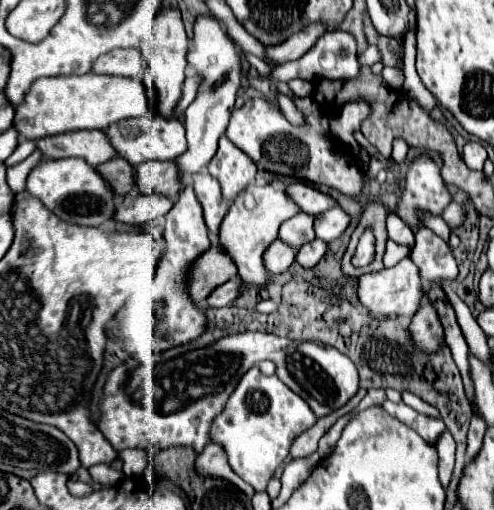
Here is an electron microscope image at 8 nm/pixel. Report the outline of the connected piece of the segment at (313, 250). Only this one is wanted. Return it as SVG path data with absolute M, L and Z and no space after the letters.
M315 238L315 240L311 240L311 242L307 242L307 246L301 246L299 250L297 250L297 264L301 264L303 268L313 268L323 256L325 256L325 252L327 252L327 244L323 242L323 240L319 240L319 238Z

